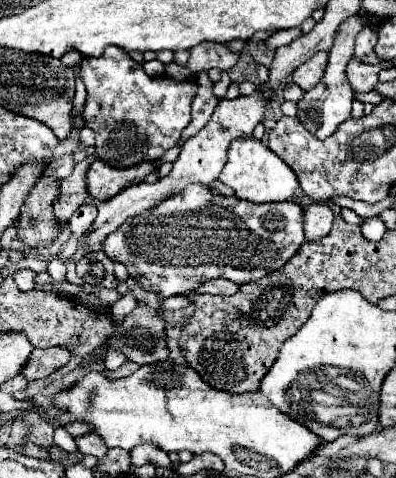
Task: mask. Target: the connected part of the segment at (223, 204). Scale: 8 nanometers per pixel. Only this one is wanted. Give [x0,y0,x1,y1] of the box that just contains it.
[103,184,305,296]

